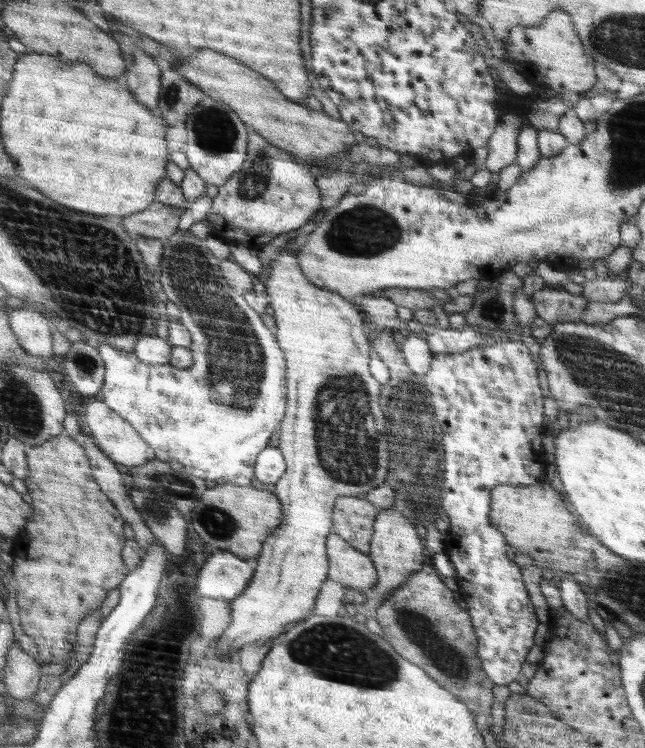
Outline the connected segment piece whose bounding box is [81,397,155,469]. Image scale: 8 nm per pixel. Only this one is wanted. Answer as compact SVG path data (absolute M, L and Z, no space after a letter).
M99 397L94 401L86 401L81 418L85 430L97 446L122 469L132 469L155 459L154 450L140 438L138 432Z

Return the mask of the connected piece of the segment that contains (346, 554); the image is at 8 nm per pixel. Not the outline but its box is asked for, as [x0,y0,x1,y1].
[326,534,378,591]

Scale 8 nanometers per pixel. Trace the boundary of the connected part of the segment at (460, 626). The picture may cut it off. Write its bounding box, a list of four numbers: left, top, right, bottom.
[376,563,495,732]

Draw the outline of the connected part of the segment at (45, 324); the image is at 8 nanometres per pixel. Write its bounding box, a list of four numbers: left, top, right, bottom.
[10,310,55,362]

